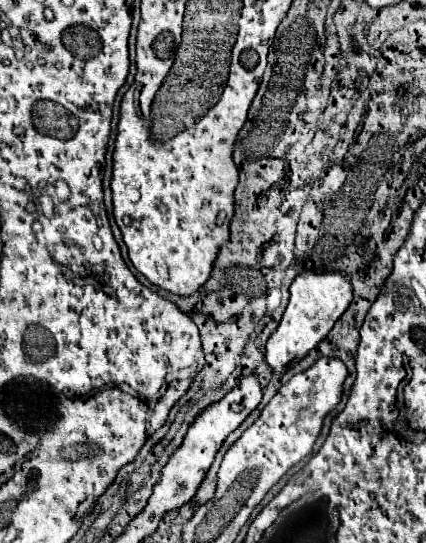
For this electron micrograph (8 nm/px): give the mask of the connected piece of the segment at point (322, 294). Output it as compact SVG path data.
M304 272L304 274L296 276L296 280L290 286L290 302L286 306L286 312L284 312L278 328L270 334L270 338L266 342L264 362L276 374L282 374L284 370L288 370L288 364L302 360L312 348L316 348L318 342L322 342L326 338L326 334L336 324L336 320L350 306L350 302L352 302L350 282L340 272L334 272L334 274Z

